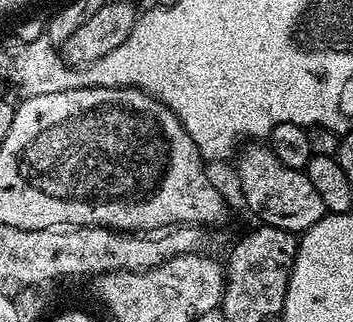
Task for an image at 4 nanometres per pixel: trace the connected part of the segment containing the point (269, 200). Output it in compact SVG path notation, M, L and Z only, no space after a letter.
M270 147L247 148L243 153L240 151L239 156L239 188L243 191L243 200L251 207L251 212L255 216L260 216L263 224L268 224L274 228L283 228L286 232L292 234L302 234L317 223L325 214L323 203L317 190L313 190L313 182L309 182L306 171L297 170L285 166Z

